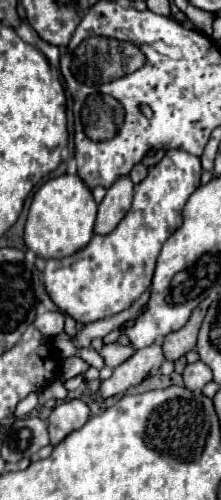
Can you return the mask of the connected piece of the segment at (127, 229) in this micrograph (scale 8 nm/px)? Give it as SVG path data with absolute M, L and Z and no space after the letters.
M183 150L165 152L163 160L155 168L149 168L149 176L135 186L133 206L111 234L107 236L95 234L93 240L73 256L61 260L47 260L47 266L43 270L43 284L49 298L59 306L59 310L67 312L77 322L91 324L95 320L107 318L111 314L129 308L131 302L151 286L153 266L161 252L161 246L181 226L181 210L189 200L189 196L193 194L193 190L199 188L199 180L201 180L201 162L197 156L187 154Z

